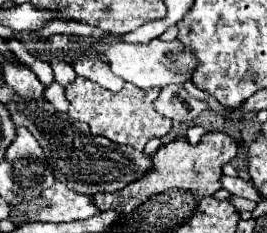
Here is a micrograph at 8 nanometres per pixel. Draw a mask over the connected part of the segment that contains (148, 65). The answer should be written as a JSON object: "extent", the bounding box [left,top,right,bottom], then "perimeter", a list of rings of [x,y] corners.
{"extent":[89,40,197,88],"perimeter":[[[153,40],[149,44],[93,44],[89,46],[89,52],[97,56],[105,56],[109,60],[111,70],[123,78],[125,82],[135,84],[137,88],[163,88],[169,84],[185,84],[191,80],[193,70],[197,68],[197,58],[193,58],[191,50],[185,50],[179,40],[173,42],[163,42],[163,40]]]}

